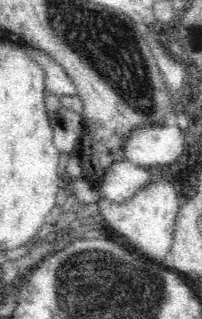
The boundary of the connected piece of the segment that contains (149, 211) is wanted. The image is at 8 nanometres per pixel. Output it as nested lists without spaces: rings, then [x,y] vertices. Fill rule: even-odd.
[[[151,179],[133,198],[127,202],[111,202],[107,198],[97,201],[100,210],[100,219],[104,220],[119,234],[131,243],[137,250],[147,254],[149,258],[157,260],[157,264],[166,265],[169,262],[170,248],[173,244],[174,224],[181,204],[177,190],[167,180]]]

